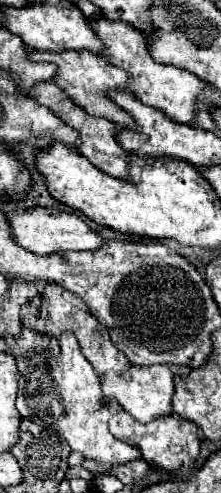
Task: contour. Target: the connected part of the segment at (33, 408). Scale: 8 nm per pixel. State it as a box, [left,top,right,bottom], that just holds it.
[17,333,139,471]

